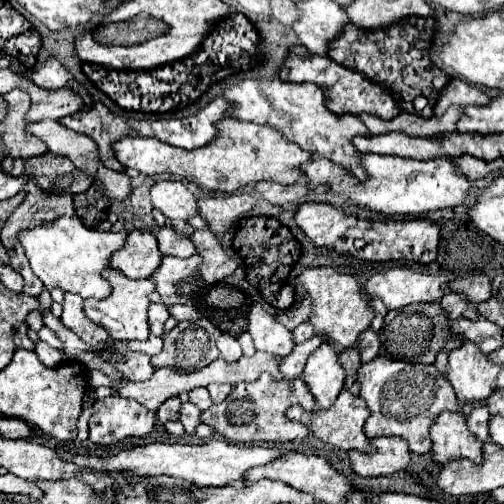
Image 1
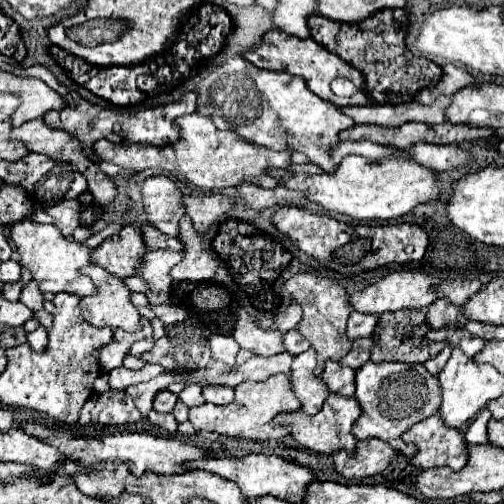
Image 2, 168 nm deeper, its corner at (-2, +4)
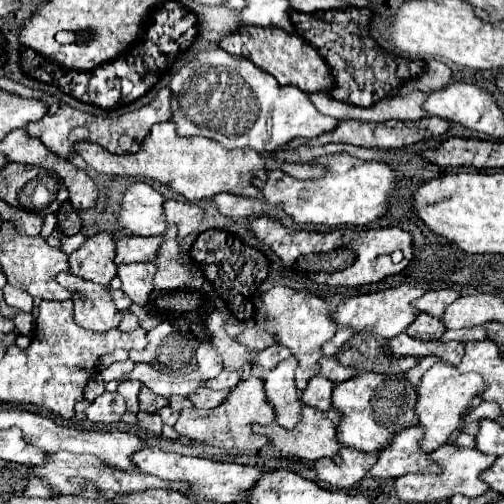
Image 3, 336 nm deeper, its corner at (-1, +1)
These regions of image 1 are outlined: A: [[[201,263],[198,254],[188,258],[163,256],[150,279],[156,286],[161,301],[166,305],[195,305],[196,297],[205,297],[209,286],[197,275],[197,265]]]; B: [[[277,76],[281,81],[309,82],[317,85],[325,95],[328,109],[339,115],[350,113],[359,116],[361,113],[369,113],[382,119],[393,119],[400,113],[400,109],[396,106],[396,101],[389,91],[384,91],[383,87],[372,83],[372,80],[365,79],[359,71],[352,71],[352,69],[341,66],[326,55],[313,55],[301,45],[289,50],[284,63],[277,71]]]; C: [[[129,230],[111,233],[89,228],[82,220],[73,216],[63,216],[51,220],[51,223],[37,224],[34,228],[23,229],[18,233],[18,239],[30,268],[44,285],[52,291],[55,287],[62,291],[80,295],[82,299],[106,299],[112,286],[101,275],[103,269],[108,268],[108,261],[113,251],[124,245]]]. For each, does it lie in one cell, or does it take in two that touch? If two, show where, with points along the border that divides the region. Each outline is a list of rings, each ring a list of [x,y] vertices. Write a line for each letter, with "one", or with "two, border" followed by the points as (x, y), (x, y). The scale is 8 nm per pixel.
A: one
B: one
C: one

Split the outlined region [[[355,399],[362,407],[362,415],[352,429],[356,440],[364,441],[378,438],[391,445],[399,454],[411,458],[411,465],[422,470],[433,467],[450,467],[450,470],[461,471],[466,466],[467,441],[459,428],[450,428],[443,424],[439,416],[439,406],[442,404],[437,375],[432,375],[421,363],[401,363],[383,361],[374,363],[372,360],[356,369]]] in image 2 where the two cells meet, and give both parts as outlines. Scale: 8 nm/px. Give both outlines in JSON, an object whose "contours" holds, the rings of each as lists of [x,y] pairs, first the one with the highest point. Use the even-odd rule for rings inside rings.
{"contours":[[[[367,362],[356,369],[354,397],[362,407],[362,415],[352,429],[356,440],[381,439],[399,451],[399,454],[409,458],[417,455],[418,450],[413,444],[402,440],[402,435],[421,419],[439,413],[442,404],[437,375],[430,374],[421,363]]],[[[439,413],[421,419],[419,423],[414,424],[414,427],[409,431],[405,431],[402,440],[417,448],[418,454],[411,458],[411,465],[420,467],[422,470],[447,466],[450,467],[450,470],[461,471],[469,458],[465,435],[462,435],[459,428],[445,426]]]]}

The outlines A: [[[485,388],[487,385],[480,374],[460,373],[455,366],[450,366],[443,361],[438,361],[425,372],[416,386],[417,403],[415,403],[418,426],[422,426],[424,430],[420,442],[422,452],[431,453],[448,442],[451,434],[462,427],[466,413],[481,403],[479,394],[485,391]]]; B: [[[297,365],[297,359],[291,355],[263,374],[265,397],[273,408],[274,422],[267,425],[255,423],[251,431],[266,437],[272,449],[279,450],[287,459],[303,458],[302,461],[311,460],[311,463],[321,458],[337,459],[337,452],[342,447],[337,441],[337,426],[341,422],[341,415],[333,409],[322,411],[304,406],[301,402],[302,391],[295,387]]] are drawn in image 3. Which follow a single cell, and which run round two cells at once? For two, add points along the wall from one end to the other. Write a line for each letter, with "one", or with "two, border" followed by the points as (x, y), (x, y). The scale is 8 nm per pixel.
A: one
B: two, border (304, 406), (300, 410), (300, 417), (296, 424), (290, 429), (282, 427), (274, 420)

